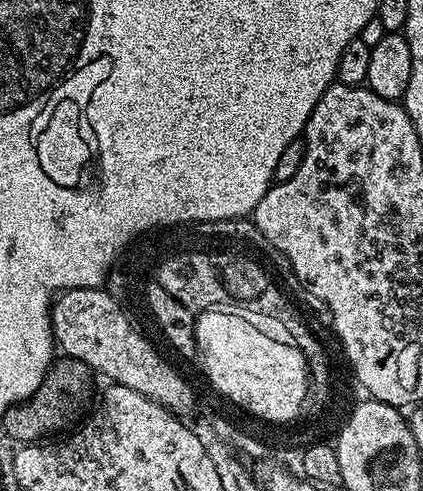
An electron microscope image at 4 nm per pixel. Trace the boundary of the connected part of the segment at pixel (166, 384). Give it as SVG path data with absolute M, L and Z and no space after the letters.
M78 288L56 295L52 304L52 337L69 358L82 360L97 375L105 374L109 383L134 388L177 416L192 410L196 398L188 382L136 331L125 307L104 288Z

